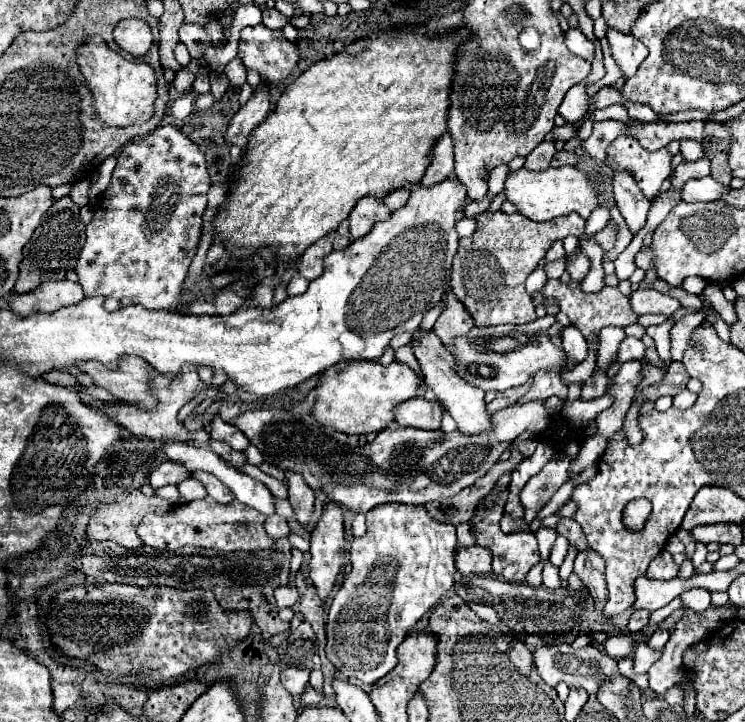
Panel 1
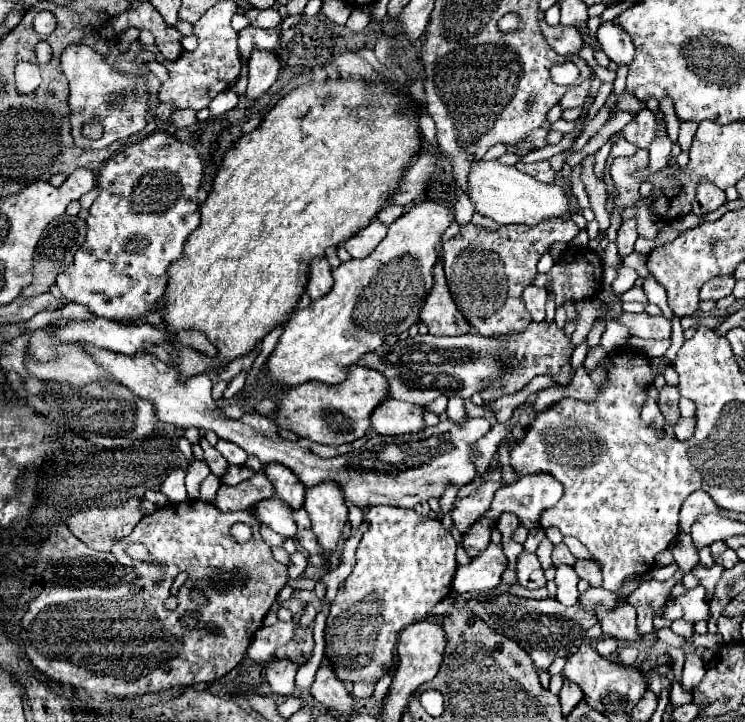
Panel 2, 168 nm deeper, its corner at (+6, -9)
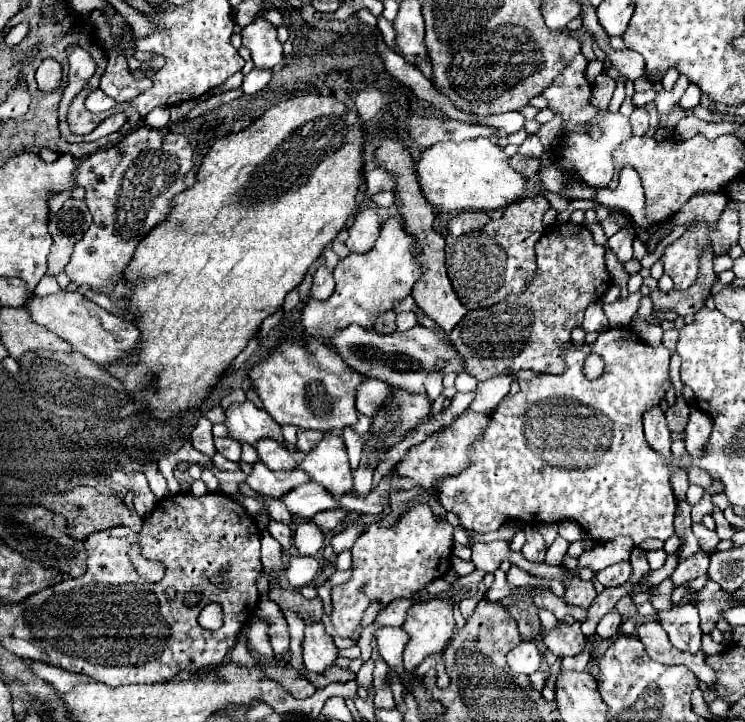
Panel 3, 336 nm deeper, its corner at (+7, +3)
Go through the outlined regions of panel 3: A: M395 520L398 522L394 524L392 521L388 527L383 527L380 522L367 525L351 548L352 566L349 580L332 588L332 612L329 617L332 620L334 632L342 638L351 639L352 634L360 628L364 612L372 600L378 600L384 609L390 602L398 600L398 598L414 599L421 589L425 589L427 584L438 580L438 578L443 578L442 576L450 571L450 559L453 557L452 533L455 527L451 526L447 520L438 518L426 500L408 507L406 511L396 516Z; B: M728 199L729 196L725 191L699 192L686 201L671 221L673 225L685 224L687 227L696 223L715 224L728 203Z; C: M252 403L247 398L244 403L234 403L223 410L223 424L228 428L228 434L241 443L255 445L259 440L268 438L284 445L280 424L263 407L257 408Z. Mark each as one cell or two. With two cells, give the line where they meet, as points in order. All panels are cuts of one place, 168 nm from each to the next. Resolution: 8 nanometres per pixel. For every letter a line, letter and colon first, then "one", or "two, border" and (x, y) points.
A: one
B: one
C: one

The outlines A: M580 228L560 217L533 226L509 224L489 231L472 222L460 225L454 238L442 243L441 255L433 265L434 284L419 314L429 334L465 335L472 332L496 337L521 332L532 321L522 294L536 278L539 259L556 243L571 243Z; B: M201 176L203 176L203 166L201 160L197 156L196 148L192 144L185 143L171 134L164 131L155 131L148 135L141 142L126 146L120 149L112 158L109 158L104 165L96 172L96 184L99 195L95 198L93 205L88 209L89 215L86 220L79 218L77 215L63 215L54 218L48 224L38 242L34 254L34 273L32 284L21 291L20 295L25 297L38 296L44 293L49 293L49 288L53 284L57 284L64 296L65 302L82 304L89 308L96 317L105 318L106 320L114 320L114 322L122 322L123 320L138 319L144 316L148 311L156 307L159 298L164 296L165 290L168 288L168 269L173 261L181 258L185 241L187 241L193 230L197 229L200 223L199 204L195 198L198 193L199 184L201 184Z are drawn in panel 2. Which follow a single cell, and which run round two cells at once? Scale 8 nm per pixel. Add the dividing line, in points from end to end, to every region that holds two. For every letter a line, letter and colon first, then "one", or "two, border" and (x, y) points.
A: two, border (441, 254), (443, 272), (452, 300), (473, 331)
B: two, border (86, 220), (84, 240), (74, 252), (71, 262), (56, 276), (56, 282)

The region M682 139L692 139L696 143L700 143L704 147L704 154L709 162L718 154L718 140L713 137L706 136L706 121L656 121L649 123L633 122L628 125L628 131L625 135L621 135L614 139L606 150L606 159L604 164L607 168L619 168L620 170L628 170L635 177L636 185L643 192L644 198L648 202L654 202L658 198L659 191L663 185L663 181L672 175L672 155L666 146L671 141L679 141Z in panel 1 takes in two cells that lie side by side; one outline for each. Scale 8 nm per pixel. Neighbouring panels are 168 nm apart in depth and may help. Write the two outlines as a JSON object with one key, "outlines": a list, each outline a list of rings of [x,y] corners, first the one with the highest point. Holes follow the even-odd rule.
{"outlines":[[[[656,121],[649,123],[633,122],[628,125],[628,136],[637,139],[647,151],[659,151],[671,141],[692,139],[704,147],[709,162],[718,154],[718,140],[706,136],[706,121]]],[[[627,133],[614,139],[606,153],[606,167],[630,171],[648,202],[658,198],[663,181],[672,175],[672,155],[667,148],[647,151]]]]}

